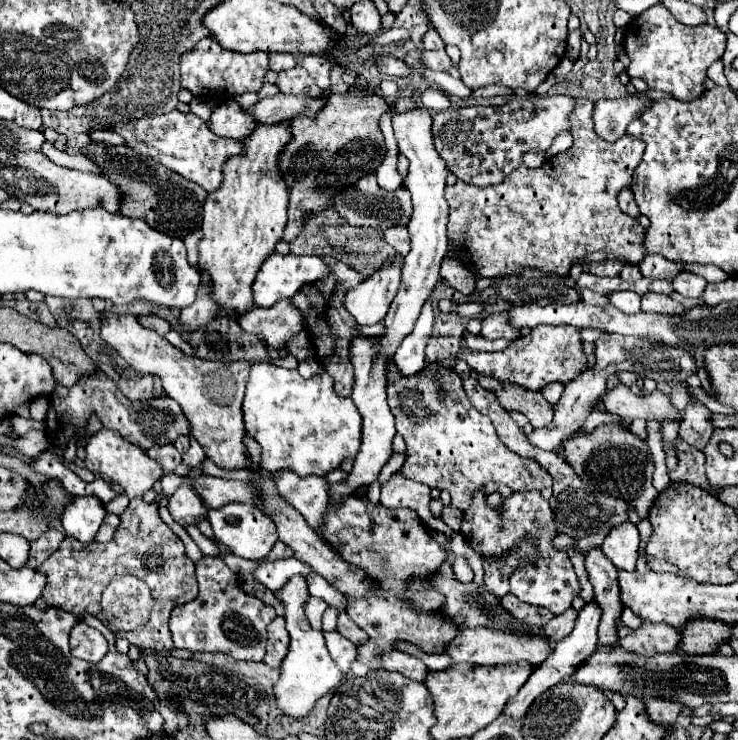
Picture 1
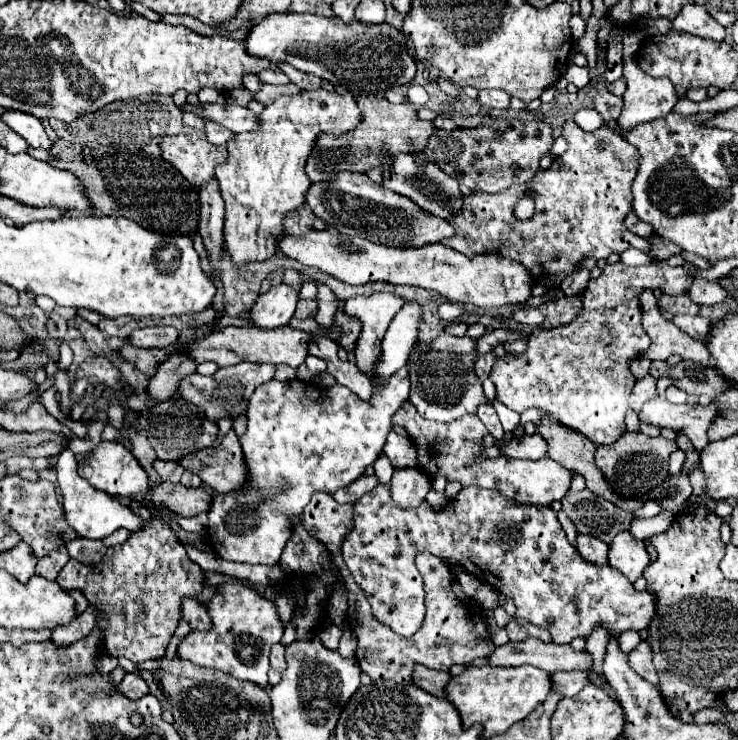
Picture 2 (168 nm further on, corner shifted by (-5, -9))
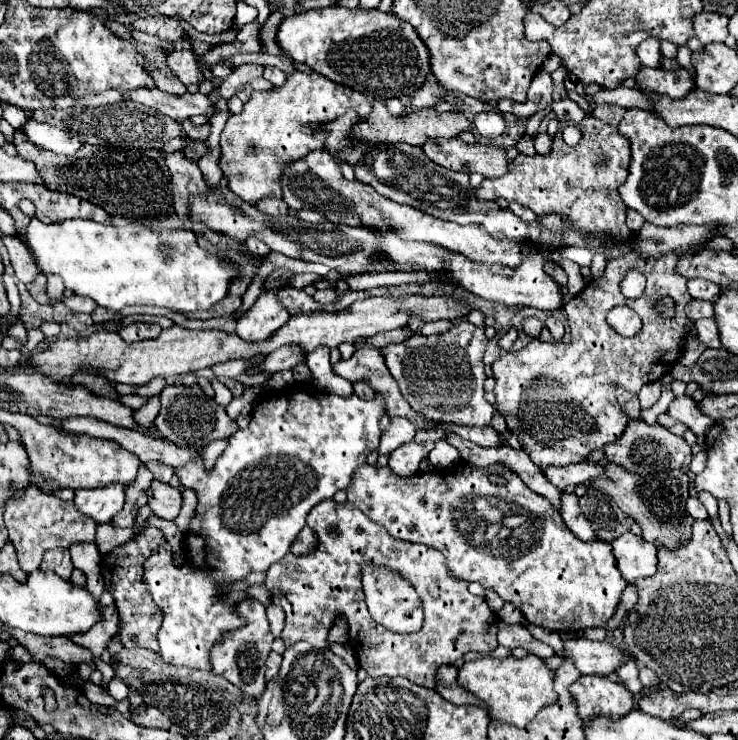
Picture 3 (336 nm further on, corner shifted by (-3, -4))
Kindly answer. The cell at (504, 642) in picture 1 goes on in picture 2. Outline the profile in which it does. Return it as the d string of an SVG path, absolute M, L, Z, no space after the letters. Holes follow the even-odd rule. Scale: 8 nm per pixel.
M525 639L521 643L507 643L497 647L489 657L489 665L493 667L517 667L517 665L533 665L545 669L549 675L557 671L591 671L593 657L587 651L575 651L571 645L555 645L543 643L539 639Z

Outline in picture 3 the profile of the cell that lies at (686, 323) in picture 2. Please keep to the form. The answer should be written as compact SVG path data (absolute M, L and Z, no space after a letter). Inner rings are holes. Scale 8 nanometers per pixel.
M713 318L695 320L695 332L697 332L697 338L701 340L701 344L705 344L705 348L721 348L717 324Z

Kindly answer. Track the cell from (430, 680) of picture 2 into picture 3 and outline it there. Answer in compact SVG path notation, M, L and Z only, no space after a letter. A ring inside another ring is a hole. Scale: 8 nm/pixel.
M441 666L437 670L435 690L445 700L449 700L451 704L475 704L475 706L483 706L483 702L479 702L473 694L469 694L467 690L463 690L457 684L457 668L455 666Z

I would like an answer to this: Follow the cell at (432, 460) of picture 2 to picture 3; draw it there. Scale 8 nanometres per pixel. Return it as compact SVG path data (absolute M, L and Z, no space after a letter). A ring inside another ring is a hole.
M579 462L579 464L571 464L571 466L545 466L541 470L543 470L543 476L547 478L547 482L557 486L559 490L563 490L565 486L575 486L575 484L587 482L589 478L595 478L603 472L603 468L593 462Z

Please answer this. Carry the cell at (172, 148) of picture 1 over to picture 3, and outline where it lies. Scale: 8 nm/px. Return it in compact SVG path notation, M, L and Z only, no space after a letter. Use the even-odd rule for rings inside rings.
M185 136L185 148L183 148L183 154L189 158L189 160L199 160L203 154L207 154L207 144L205 142L199 142L199 140L193 140L189 136Z

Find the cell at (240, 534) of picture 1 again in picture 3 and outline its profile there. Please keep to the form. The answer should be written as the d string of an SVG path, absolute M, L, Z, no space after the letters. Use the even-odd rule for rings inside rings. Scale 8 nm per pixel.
M295 386L281 396L263 398L251 410L251 422L245 432L235 432L229 438L227 450L217 458L213 472L205 472L203 458L189 462L183 468L175 468L181 484L197 492L199 504L195 510L197 536L203 546L185 548L185 566L175 568L169 544L163 544L145 562L145 580L151 588L155 604L163 612L163 624L159 628L159 654L167 664L187 666L199 670L211 670L209 650L221 640L221 634L243 626L243 618L237 616L233 606L219 602L219 584L231 584L243 580L249 572L265 572L273 562L281 560L295 536L305 526L305 516L323 498L331 498L337 490L347 488L355 470L365 464L367 456L379 448L381 430L379 420L385 414L383 394L375 394L371 400L363 400L357 394L337 396L307 386Z

